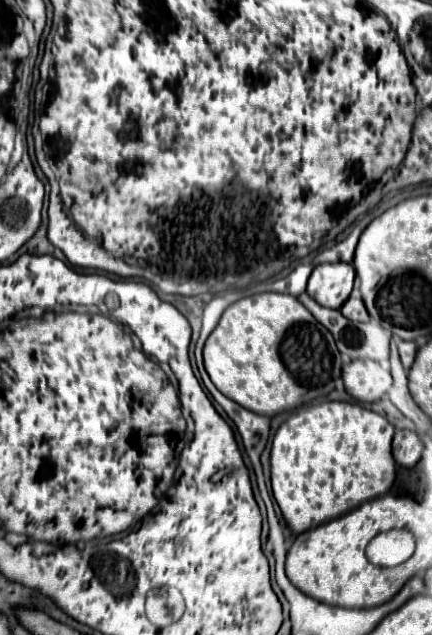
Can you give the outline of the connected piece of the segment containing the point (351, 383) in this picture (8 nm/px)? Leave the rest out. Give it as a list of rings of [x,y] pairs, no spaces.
[[[355,359],[343,367],[343,383],[345,391],[353,399],[361,403],[373,403],[389,391],[393,379],[391,373],[379,363],[371,359]]]

